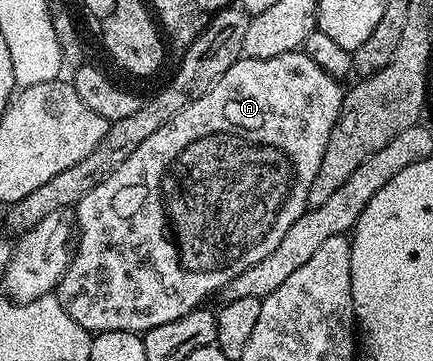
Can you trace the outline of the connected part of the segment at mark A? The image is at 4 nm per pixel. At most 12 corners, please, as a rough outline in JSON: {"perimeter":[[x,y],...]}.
{"perimeter":[[242,57],[76,206],[58,302],[143,334],[276,251],[343,86]]}

